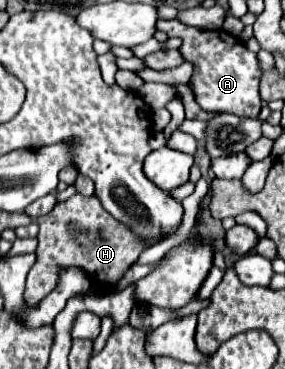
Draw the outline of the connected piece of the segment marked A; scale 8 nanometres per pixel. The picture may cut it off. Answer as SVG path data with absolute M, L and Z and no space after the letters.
M179 19L171 21L157 21L157 29L165 31L169 37L181 37L179 53L187 63L193 65L191 75L191 89L195 95L195 101L201 109L209 113L231 113L239 117L251 117L257 119L261 111L261 97L259 97L259 79L261 71L257 67L257 57L251 53L237 37L231 33L217 29L217 31L205 31L191 25L181 23Z

